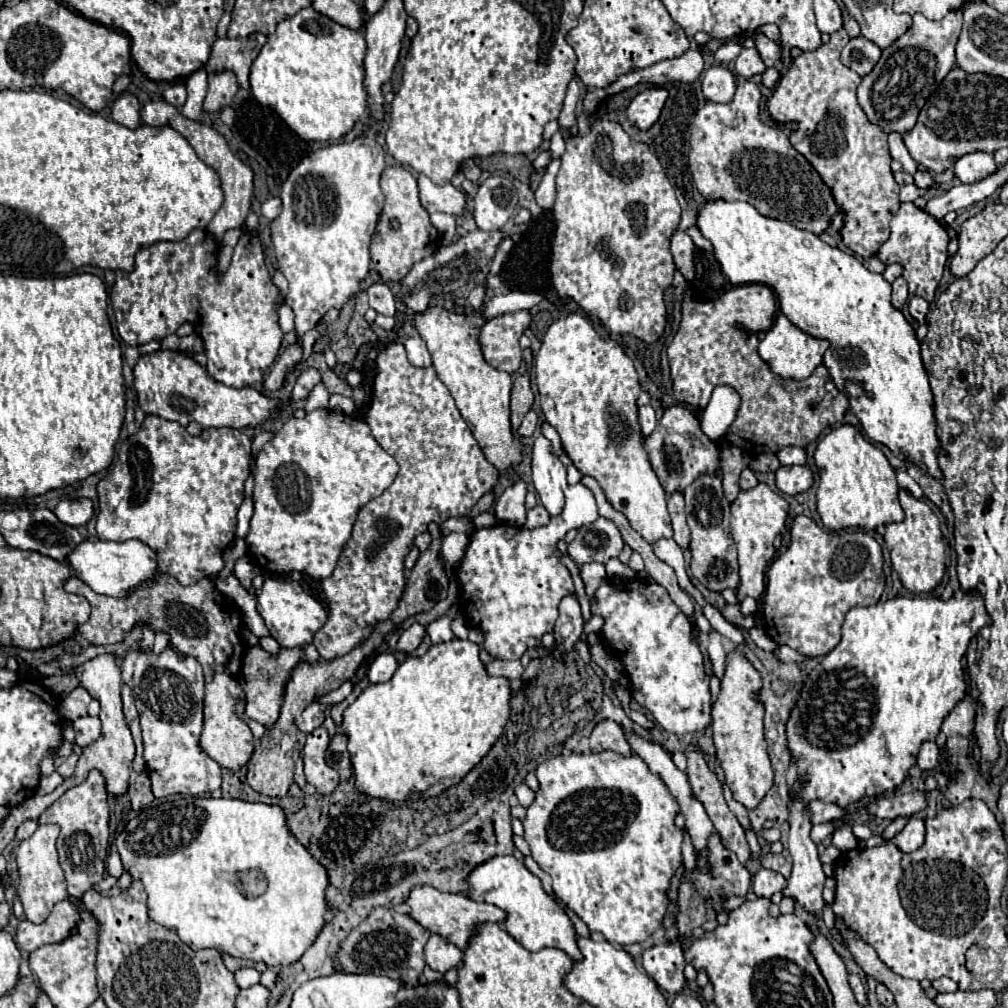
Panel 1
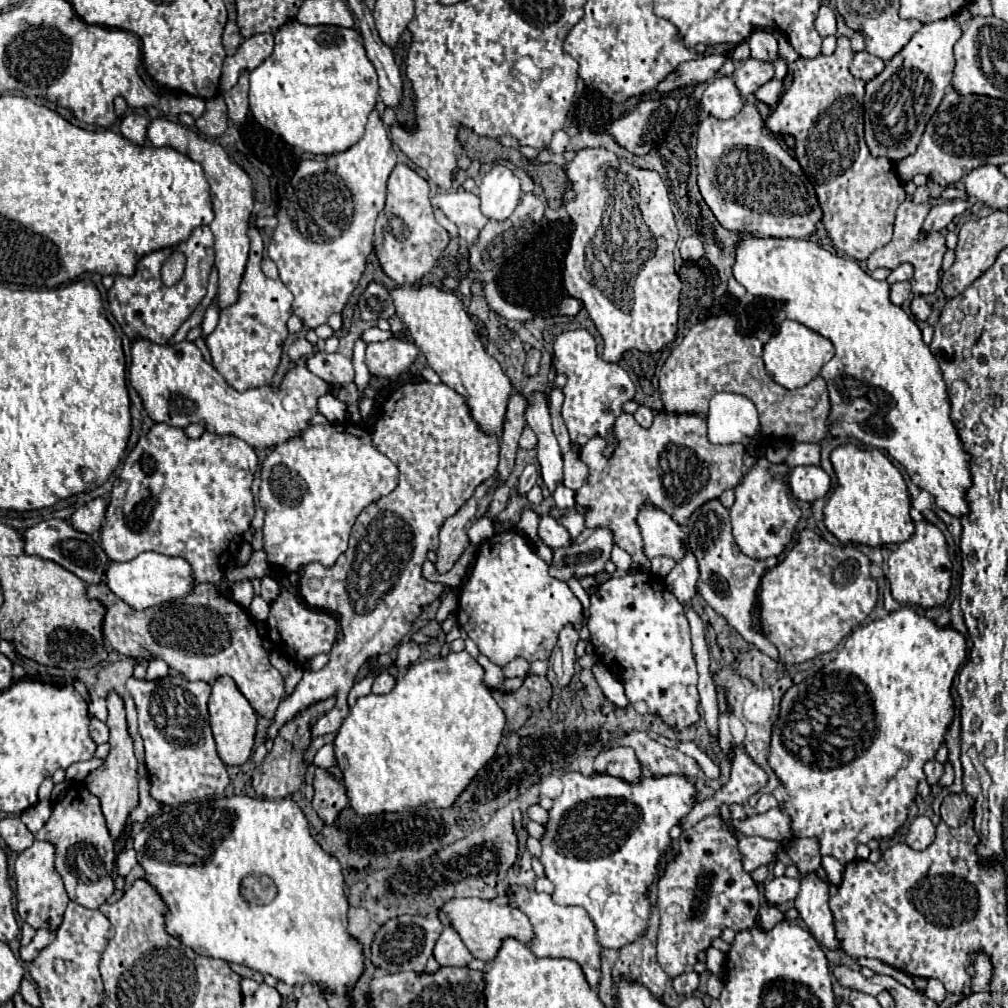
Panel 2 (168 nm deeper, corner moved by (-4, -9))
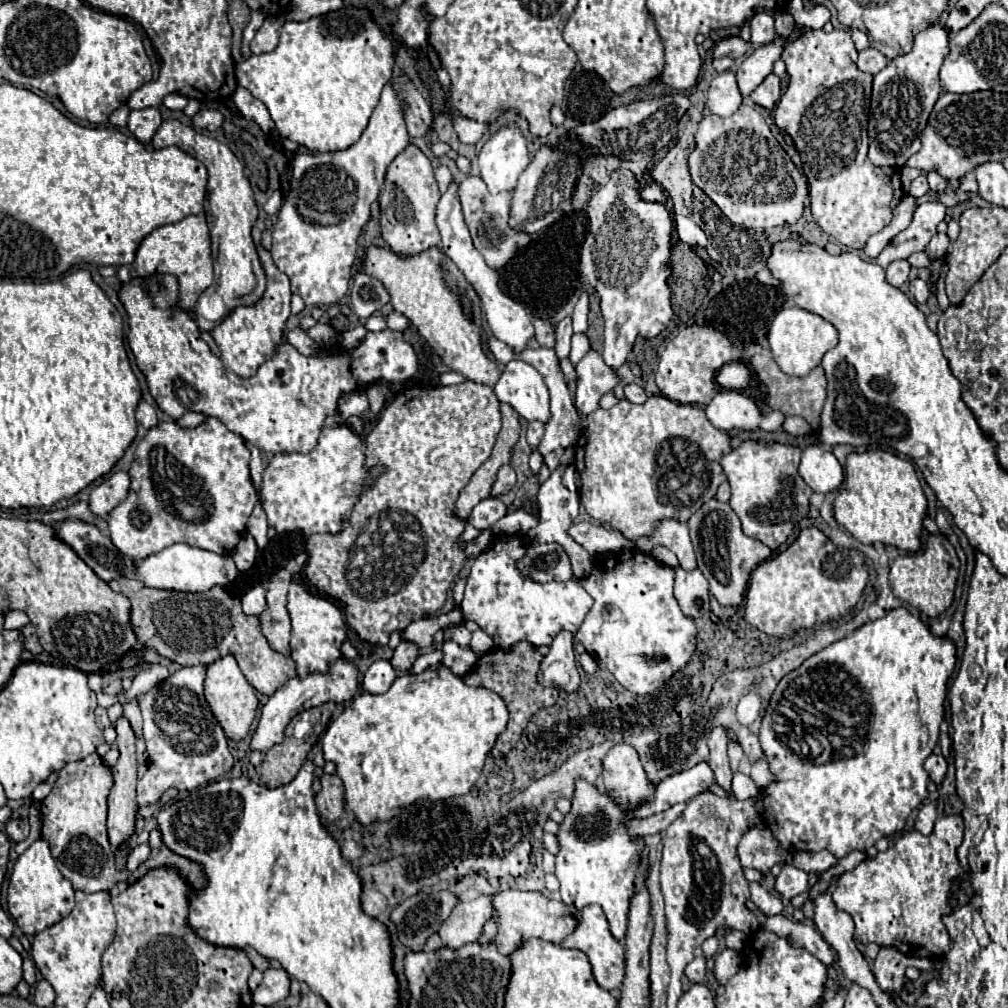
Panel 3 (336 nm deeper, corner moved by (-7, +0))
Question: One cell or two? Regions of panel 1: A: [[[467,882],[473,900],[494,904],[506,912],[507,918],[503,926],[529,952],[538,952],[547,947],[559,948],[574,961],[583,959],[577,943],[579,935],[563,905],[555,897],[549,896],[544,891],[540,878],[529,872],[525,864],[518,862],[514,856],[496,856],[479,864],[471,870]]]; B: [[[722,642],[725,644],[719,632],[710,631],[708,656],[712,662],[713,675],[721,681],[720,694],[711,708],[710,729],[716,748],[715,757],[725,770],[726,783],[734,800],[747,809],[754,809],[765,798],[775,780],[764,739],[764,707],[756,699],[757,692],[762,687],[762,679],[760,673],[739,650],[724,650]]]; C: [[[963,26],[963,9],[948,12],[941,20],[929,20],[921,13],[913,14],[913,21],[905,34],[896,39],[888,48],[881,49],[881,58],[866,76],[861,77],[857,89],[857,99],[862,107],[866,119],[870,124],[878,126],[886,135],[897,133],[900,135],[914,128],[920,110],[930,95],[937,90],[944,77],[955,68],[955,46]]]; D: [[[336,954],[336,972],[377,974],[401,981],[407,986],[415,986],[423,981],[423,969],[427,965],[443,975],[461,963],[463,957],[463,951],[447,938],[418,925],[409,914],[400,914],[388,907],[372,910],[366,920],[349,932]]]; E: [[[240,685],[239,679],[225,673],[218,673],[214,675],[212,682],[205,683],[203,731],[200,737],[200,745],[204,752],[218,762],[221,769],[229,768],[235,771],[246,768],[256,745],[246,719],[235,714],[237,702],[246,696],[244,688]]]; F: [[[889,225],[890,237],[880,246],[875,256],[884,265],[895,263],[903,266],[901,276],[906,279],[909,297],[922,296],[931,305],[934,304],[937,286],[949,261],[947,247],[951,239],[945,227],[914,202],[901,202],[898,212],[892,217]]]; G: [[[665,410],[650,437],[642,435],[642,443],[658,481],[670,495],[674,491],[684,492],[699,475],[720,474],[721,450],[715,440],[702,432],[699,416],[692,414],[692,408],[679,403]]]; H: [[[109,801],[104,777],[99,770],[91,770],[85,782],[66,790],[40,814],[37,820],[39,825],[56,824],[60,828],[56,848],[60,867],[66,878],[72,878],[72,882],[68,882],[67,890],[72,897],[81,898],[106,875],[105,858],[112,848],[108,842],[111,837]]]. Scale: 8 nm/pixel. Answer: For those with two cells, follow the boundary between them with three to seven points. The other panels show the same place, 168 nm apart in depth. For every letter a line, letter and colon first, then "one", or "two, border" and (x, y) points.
A: one
B: two, border (728, 650), (725, 666), (721, 681)
C: one
D: two, border (432, 932), (423, 947), (423, 958), (427, 964)
E: one
F: one
G: one
H: one

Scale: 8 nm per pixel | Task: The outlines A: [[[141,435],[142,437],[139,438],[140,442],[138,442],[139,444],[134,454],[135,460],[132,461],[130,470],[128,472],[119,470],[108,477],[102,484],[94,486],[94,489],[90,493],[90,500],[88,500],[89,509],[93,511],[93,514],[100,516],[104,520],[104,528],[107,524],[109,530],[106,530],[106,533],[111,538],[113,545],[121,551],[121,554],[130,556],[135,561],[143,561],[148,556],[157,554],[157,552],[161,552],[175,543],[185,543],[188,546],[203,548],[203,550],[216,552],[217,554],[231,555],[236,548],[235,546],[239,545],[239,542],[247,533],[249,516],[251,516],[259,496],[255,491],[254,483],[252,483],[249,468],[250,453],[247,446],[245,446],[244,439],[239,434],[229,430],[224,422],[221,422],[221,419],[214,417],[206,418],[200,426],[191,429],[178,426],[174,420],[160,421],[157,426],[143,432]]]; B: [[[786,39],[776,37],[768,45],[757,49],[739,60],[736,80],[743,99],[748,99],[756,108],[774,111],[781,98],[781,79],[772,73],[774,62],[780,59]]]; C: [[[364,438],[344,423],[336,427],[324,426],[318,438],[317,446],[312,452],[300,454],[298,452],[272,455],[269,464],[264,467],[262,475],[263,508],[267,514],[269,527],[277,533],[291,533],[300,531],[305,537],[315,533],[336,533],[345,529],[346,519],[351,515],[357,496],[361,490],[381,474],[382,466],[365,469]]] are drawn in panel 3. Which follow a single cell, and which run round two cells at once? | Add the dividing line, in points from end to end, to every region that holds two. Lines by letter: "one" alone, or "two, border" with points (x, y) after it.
A: two, border (128, 472), (129, 488), (127, 495), (108, 514), (104, 521)
B: two, border (772, 73), (749, 95), (748, 99)
C: one

